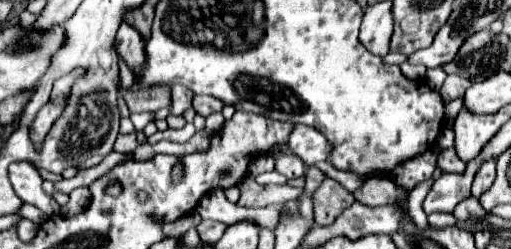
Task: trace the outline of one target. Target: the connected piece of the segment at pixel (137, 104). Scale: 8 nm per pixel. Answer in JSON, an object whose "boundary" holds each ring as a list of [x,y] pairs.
{"boundary":[[[148,88],[142,92],[126,92],[124,100],[130,112],[156,112],[170,108],[170,88]]]}

